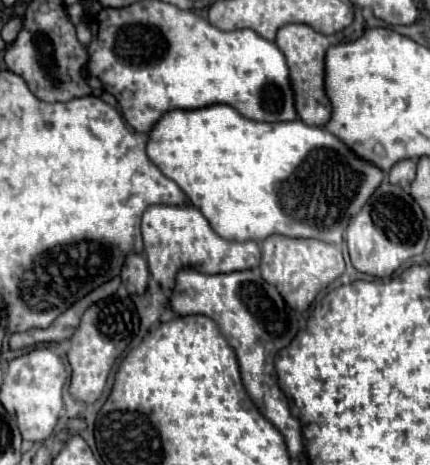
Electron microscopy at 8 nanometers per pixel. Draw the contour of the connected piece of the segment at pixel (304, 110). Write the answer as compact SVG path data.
M293 23L293 25L285 25L279 29L275 43L289 61L291 83L293 83L293 91L295 91L295 107L297 107L301 121L305 121L307 125L323 127L331 119L331 105L329 105L329 99L325 93L325 83L323 83L321 75L325 73L325 51L337 43L337 37L327 37L327 35L313 31L307 25Z

